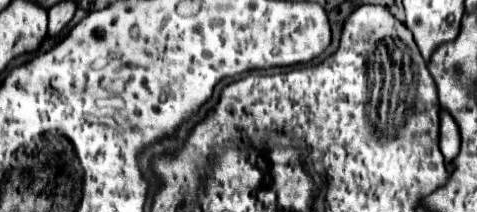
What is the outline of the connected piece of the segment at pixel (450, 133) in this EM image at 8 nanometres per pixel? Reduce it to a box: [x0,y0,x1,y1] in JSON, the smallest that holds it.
[440,110,460,162]

